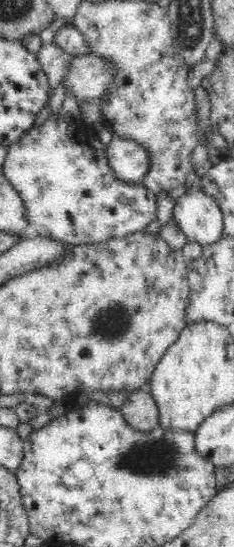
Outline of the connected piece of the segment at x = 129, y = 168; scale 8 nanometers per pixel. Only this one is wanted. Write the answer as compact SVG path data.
M115 137L106 147L110 169L125 183L140 183L150 169L150 155L136 141Z

